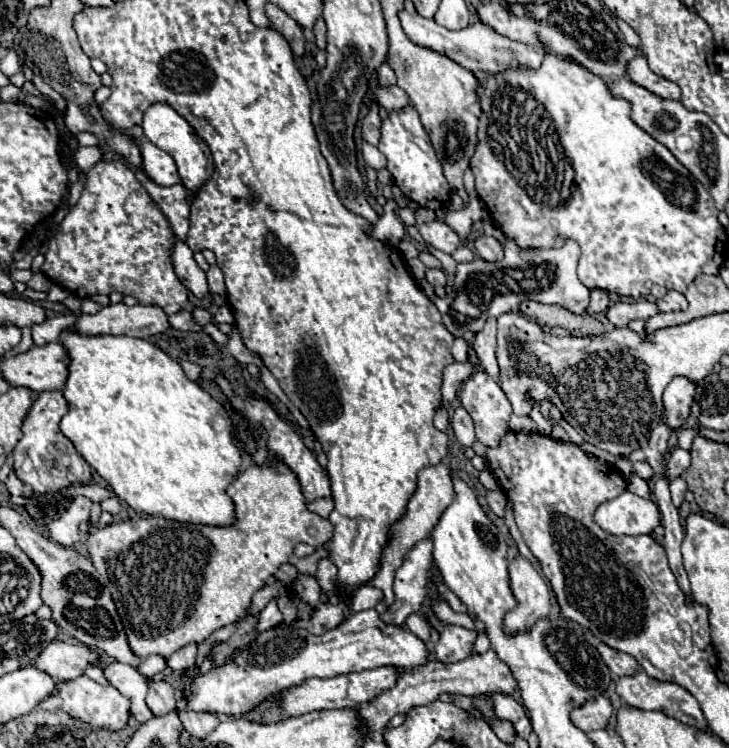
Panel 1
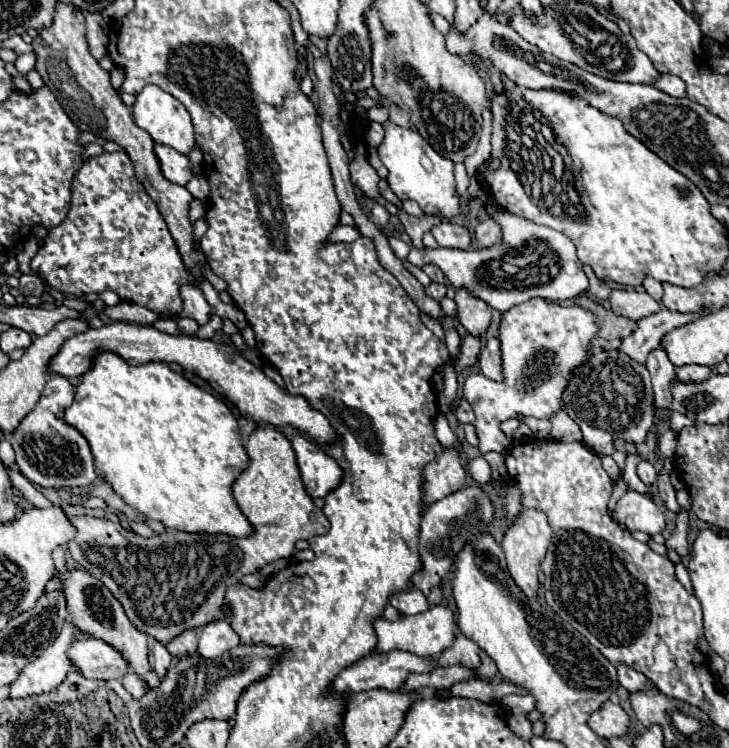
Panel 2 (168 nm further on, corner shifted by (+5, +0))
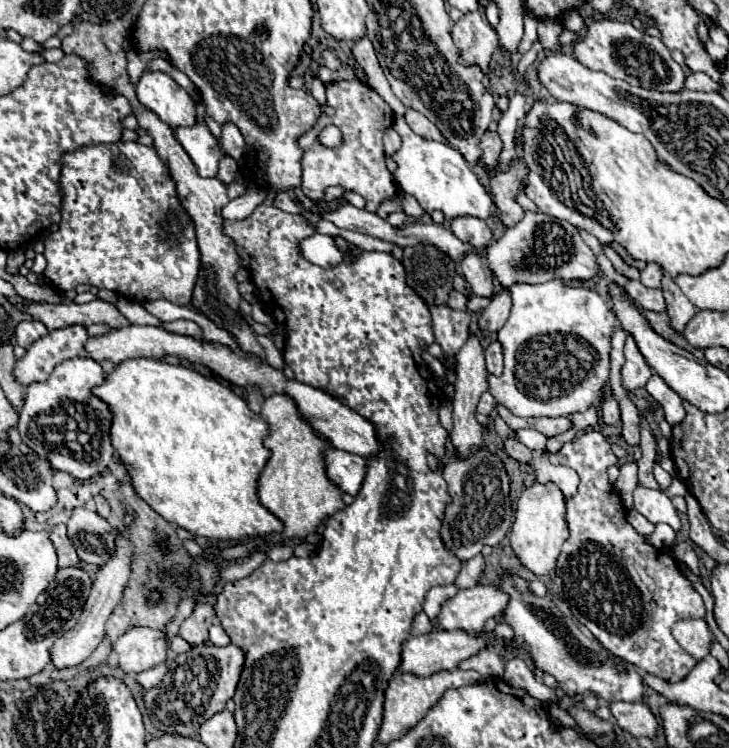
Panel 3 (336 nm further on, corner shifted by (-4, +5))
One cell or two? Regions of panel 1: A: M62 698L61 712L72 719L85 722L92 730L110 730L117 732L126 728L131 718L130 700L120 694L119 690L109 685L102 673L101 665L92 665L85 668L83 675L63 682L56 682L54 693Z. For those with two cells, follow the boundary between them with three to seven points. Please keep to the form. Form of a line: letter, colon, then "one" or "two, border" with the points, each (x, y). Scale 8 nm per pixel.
A: two, border (83, 675), (96, 681), (108, 685)

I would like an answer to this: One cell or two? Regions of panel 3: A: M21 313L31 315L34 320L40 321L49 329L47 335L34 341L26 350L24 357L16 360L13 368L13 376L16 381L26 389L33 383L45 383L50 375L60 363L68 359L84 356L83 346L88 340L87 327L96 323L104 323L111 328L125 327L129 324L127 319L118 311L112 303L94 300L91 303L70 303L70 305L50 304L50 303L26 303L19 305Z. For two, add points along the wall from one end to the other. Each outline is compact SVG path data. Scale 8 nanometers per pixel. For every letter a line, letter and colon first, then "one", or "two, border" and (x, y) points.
A: two, border (86, 328), (81, 323), (75, 323), (49, 331)

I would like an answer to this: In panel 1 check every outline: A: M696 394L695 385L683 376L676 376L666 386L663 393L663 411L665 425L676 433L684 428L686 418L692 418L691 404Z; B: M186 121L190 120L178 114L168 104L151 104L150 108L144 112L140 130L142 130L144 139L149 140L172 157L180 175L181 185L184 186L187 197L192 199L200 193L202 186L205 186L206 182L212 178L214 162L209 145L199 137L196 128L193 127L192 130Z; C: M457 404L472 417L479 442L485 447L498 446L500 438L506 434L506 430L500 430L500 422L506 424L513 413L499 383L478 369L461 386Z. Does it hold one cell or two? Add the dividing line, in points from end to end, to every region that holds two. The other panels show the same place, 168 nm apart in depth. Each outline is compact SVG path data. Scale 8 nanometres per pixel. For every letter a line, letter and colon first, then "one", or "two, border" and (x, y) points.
A: one
B: one
C: one

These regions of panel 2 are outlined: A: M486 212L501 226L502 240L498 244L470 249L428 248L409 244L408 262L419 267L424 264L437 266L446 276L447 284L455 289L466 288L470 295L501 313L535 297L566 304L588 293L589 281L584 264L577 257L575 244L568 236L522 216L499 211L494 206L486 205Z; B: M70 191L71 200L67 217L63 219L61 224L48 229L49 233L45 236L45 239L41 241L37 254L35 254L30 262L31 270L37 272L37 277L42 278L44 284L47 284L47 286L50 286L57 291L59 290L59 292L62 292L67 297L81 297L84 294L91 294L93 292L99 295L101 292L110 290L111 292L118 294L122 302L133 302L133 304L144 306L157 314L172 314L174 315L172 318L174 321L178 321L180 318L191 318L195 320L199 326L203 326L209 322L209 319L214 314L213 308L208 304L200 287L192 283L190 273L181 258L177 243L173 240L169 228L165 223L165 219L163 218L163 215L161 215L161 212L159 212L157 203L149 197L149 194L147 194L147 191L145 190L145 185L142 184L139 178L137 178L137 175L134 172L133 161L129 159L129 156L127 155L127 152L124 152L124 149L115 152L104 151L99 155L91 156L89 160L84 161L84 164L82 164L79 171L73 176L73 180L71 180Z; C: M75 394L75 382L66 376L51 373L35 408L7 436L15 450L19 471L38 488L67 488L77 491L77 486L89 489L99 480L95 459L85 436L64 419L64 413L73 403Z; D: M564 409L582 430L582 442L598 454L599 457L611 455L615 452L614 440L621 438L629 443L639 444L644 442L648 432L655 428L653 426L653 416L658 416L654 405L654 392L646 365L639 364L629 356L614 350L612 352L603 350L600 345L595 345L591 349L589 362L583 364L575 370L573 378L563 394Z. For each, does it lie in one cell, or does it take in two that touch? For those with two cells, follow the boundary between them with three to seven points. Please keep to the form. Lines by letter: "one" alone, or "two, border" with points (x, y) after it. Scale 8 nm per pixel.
A: one
B: two, border (190, 281), (180, 289), (183, 305), (174, 316)
C: one
D: one

